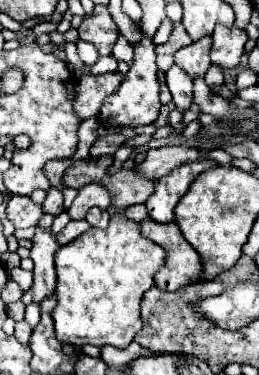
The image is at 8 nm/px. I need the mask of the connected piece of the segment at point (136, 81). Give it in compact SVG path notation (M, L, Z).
M143 34L141 42L135 44L135 62L131 70L127 72L125 82L121 82L121 86L109 98L105 98L99 112L100 120L103 124L113 126L147 125L157 120L159 108L161 104L159 104L159 84L157 84L157 66L155 66L155 46L153 46L153 38Z

